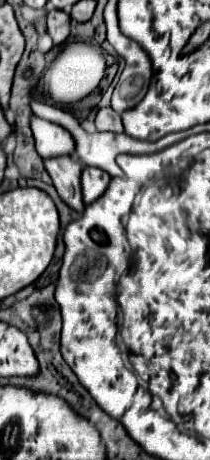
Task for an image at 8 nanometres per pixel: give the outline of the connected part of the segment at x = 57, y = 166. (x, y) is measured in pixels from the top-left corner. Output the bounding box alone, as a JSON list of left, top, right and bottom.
[45,157,82,211]

